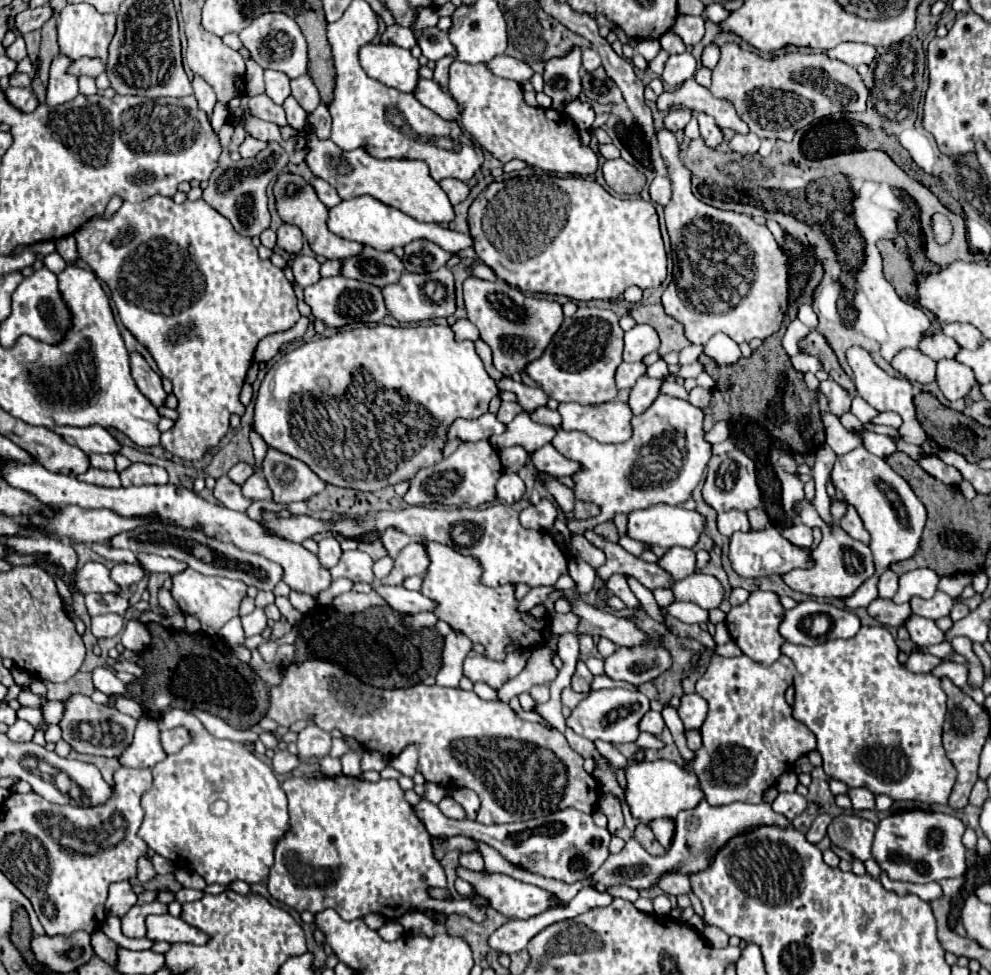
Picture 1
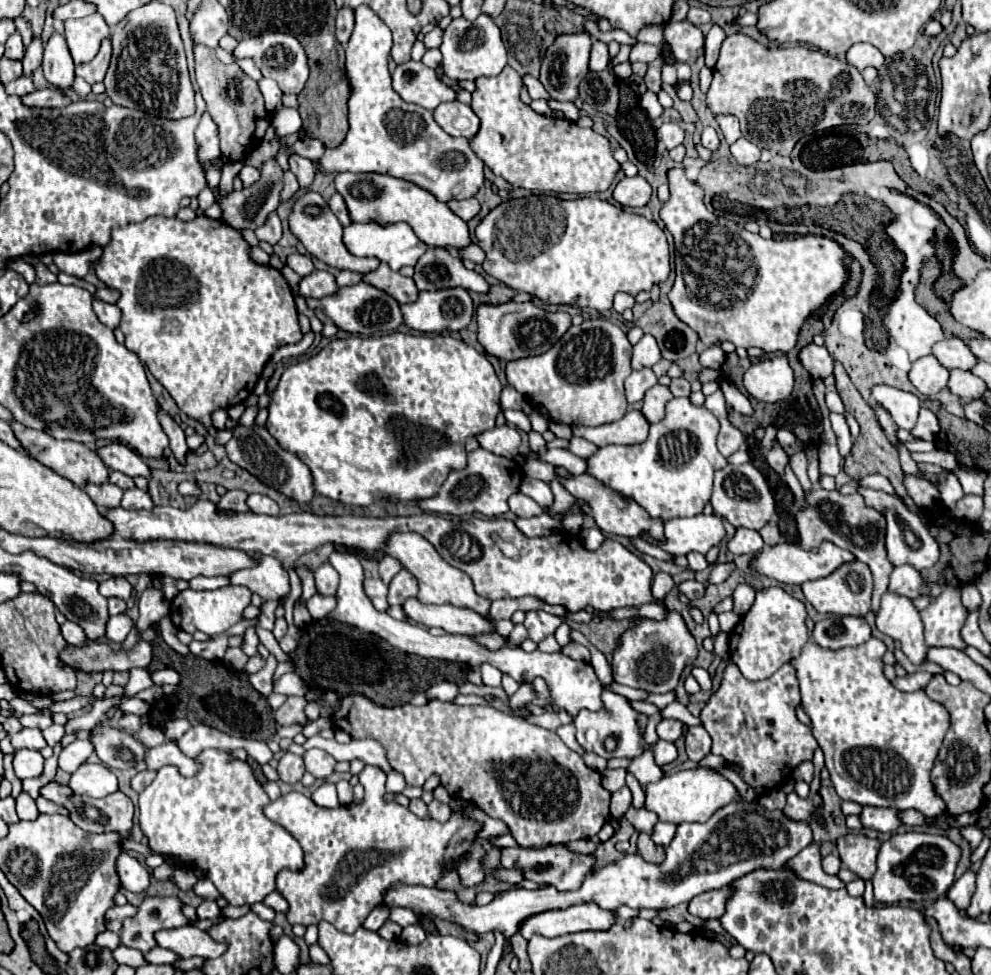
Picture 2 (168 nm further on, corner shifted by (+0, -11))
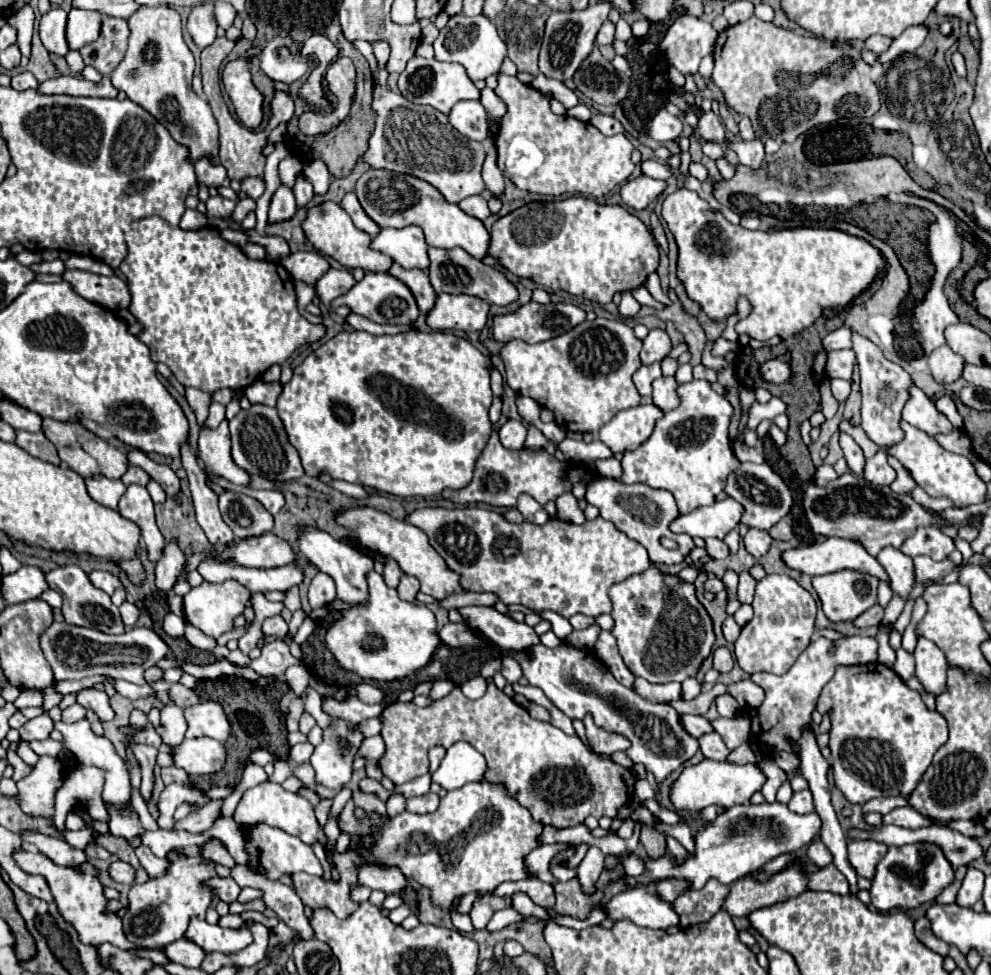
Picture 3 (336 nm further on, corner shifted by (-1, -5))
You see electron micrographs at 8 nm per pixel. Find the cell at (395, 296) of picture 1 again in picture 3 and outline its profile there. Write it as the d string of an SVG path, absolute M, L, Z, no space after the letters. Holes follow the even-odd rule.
M440 293L436 305L426 315L428 327L434 331L480 331L488 319L488 303L472 295Z

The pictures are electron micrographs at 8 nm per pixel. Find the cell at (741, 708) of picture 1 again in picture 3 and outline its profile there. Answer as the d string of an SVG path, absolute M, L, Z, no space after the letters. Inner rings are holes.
M818 637L800 653L800 657L794 661L794 665L784 675L772 675L772 673L754 673L750 679L760 685L766 693L766 699L760 707L746 707L742 709L742 715L750 719L750 739L756 741L760 737L760 747L770 757L776 751L788 751L796 753L796 741L800 739L800 729L808 725L808 729L814 731L814 723L810 719L810 713L816 707L816 699L822 691L822 687L832 679L836 665L864 665L874 663L878 657L878 641L874 637L844 637L840 641L828 641L824 637Z

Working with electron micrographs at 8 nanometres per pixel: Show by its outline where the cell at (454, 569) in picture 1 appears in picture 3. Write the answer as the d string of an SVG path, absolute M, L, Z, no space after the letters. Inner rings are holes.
M370 507L348 509L342 515L338 515L336 521L340 525L356 531L360 543L364 547L368 547L370 551L376 551L384 557L392 557L394 561L398 561L398 565L404 573L408 573L420 581L420 591L426 595L432 595L436 601L442 601L444 597L450 597L452 593L466 593L464 589L460 589L460 577L456 577L456 573L452 573L452 569L448 569L448 565L444 565L444 559L436 553L436 549L432 549L426 533L422 529L418 529L406 521L394 519L386 513L380 513L376 509L370 509Z

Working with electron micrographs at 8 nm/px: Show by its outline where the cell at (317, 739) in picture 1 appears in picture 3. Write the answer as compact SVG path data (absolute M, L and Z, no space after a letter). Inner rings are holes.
M338 719L324 731L322 743L314 749L310 763L316 771L316 783L330 789L340 789L350 781L354 753L364 735L356 729L350 731L350 723Z

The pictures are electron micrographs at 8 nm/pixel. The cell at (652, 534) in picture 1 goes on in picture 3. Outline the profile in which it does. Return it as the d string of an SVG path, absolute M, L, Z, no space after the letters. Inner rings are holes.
M726 497L724 501L718 501L710 507L700 507L688 515L676 517L670 529L674 533L686 533L690 537L724 539L740 523L742 513L744 507L738 501Z

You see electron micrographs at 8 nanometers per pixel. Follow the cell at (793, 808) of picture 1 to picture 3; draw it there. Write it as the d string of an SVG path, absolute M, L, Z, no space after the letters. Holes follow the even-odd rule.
M808 789L800 791L800 793L794 793L790 803L788 803L788 809L794 811L794 813L812 813L814 811L814 805L812 805L812 793Z

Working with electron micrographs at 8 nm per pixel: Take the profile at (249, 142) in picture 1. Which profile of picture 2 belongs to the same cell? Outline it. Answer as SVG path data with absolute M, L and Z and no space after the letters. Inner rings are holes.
M243 167L241 173L239 173L241 181L243 181L243 187L251 187L255 181L259 181L259 171L255 167Z

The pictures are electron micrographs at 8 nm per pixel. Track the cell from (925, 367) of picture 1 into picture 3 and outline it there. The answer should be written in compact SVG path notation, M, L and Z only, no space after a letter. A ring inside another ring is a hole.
M942 345L938 349L934 349L928 355L928 367L932 371L932 377L936 383L952 383L962 375L962 367L964 367L964 359L956 353L952 353L950 347Z

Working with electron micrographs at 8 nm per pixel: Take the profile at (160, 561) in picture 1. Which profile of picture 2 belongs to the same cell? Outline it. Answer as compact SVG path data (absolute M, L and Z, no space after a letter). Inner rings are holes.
M195 577L189 581L191 583L191 589L197 589L197 591L211 591L211 589L219 589L219 587L227 587L229 585L229 579L227 577Z

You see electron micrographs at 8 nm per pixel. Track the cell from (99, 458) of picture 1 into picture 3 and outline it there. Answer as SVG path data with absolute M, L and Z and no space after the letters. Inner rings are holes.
M128 467L128 471L122 475L122 483L124 485L130 485L130 483L138 483L138 485L146 485L148 483L148 473L142 471L140 467Z

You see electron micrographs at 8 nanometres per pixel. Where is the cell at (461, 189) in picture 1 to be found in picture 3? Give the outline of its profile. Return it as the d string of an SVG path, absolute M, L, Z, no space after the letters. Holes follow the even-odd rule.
M482 195L466 197L466 199L462 199L462 201L458 203L458 207L460 207L464 213L468 213L468 215L472 215L472 217L476 217L476 219L486 219L486 217L490 215L488 203L486 203L486 199L484 199Z

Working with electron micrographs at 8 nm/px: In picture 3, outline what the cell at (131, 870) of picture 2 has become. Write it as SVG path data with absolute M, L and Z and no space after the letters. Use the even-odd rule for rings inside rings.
M122 859L112 861L112 863L110 863L108 873L110 873L110 877L112 877L114 881L118 881L118 883L134 885L134 879L136 879L136 869L134 869L130 863L122 861Z

